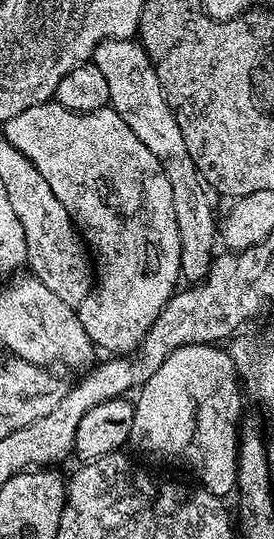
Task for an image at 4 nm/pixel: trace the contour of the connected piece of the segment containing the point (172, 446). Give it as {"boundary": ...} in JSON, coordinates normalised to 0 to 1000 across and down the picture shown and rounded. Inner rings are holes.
{"boundary":[[[796,640],[766,642],[664,642],[646,646],[646,653],[631,653],[602,668],[602,675],[588,675],[588,683],[573,683],[573,690],[558,690],[558,698],[544,698],[544,705],[526,716],[504,718],[500,733],[489,740],[493,763],[485,764],[485,801],[478,803],[474,826],[496,827],[522,842],[540,842],[551,850],[584,850],[595,857],[642,857],[653,865],[672,865],[682,872],[701,872],[715,879],[723,900],[745,909],[777,913],[796,924],[825,926],[828,917],[854,918],[865,904],[865,853],[872,852],[872,801],[880,796],[880,781],[872,783],[872,766],[887,761],[887,738],[880,729],[880,703],[872,692],[858,688],[858,677],[843,666],[839,655],[825,647],[803,646]]]}

